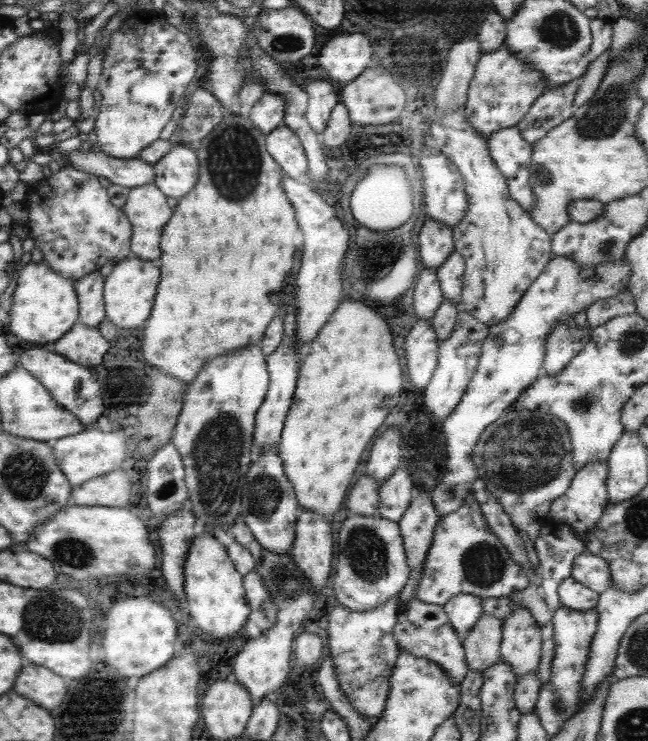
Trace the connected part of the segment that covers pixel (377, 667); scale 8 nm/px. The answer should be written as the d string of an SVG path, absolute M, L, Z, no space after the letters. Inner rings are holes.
M398 595L368 611L352 611L336 603L330 613L328 637L330 654L338 673L341 690L365 718L378 718L385 710L390 693L390 676L400 649L392 631L398 618Z

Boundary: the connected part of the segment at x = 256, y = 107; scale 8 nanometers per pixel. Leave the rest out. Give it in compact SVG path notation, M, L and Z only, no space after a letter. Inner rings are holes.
M266 90L262 97L253 104L248 118L262 132L268 134L284 122L286 102L280 94Z

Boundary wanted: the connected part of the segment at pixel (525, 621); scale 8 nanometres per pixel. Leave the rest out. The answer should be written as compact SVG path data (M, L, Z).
M516 607L502 623L500 654L502 661L514 667L517 680L538 670L542 658L541 632L530 609Z

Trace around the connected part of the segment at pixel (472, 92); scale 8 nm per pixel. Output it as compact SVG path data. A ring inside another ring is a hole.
M504 42L494 51L490 49L481 53L469 84L464 113L474 125L474 129L478 129L482 137L488 138L490 133L501 128L517 126L518 122L525 118L536 98L545 94L546 88L548 85L544 73L522 61Z

